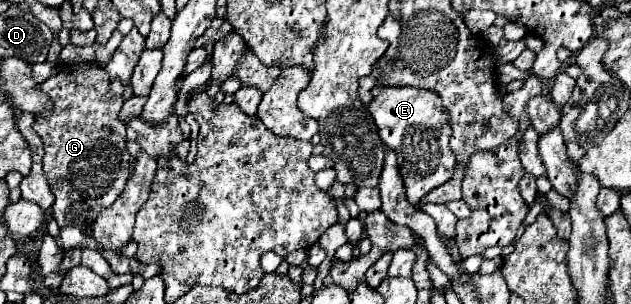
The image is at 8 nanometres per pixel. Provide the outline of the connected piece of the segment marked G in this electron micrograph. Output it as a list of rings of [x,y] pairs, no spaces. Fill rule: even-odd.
[[[96,63],[60,65],[60,73],[42,83],[54,103],[52,117],[36,117],[34,131],[44,141],[44,173],[56,195],[52,217],[60,227],[94,221],[124,191],[128,179],[126,125],[118,119],[124,87],[112,81]]]

